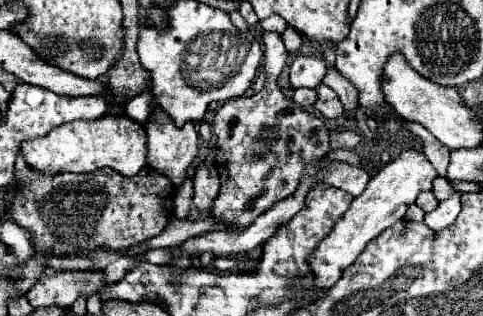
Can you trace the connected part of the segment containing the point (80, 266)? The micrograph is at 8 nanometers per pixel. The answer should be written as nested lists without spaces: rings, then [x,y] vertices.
[[[53,257],[49,261],[49,267],[53,267],[55,271],[65,269],[65,271],[87,271],[93,269],[89,257]]]

